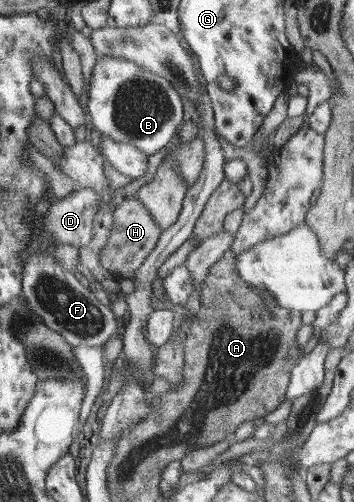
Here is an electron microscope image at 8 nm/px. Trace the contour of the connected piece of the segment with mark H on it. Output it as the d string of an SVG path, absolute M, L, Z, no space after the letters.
M137 198L121 199L114 213L114 235L112 245L99 254L101 265L107 270L119 273L123 278L135 278L136 271L146 262L163 235L163 229L152 216L151 211Z

